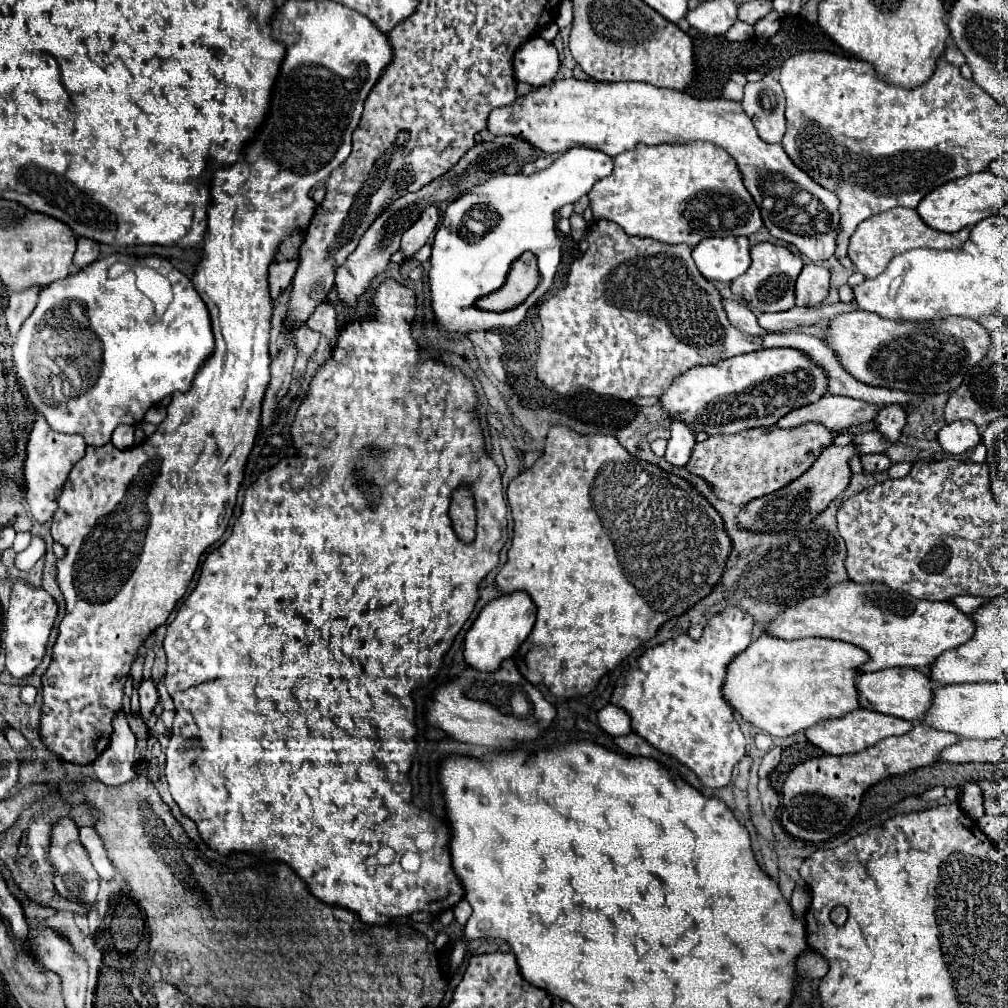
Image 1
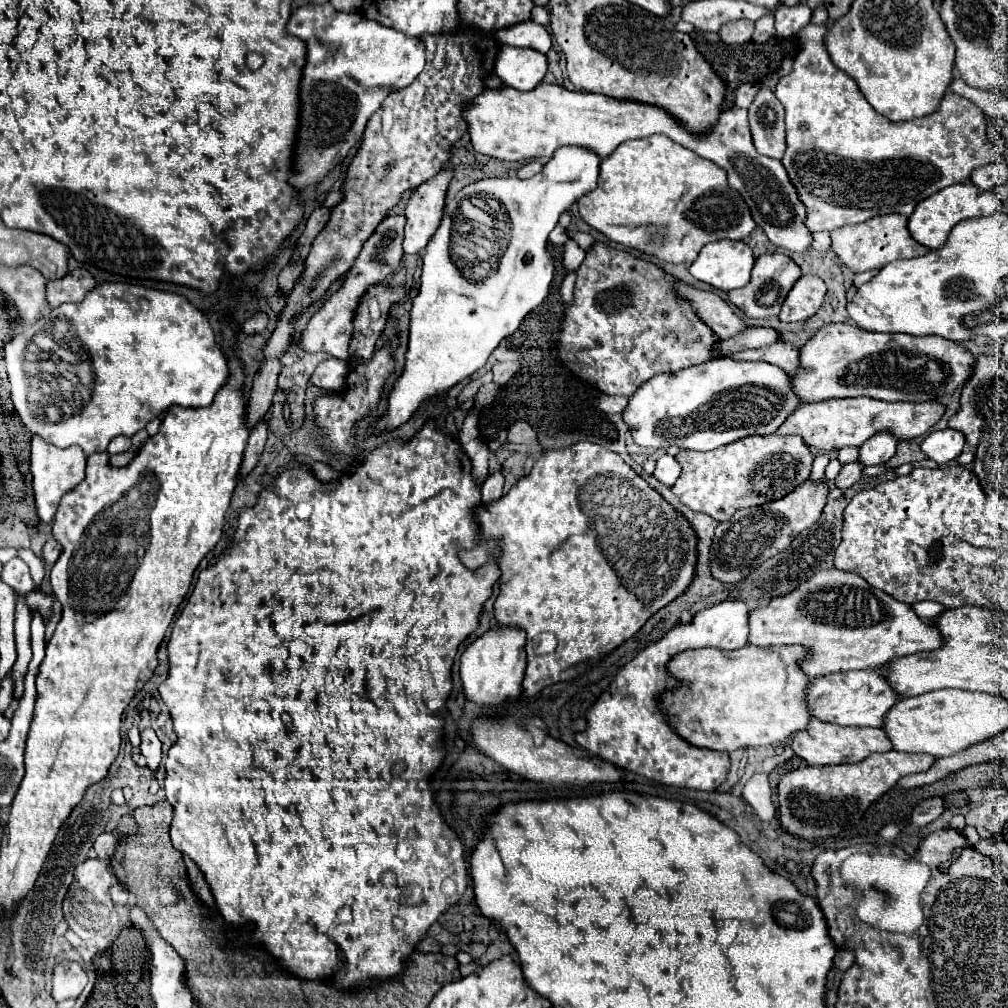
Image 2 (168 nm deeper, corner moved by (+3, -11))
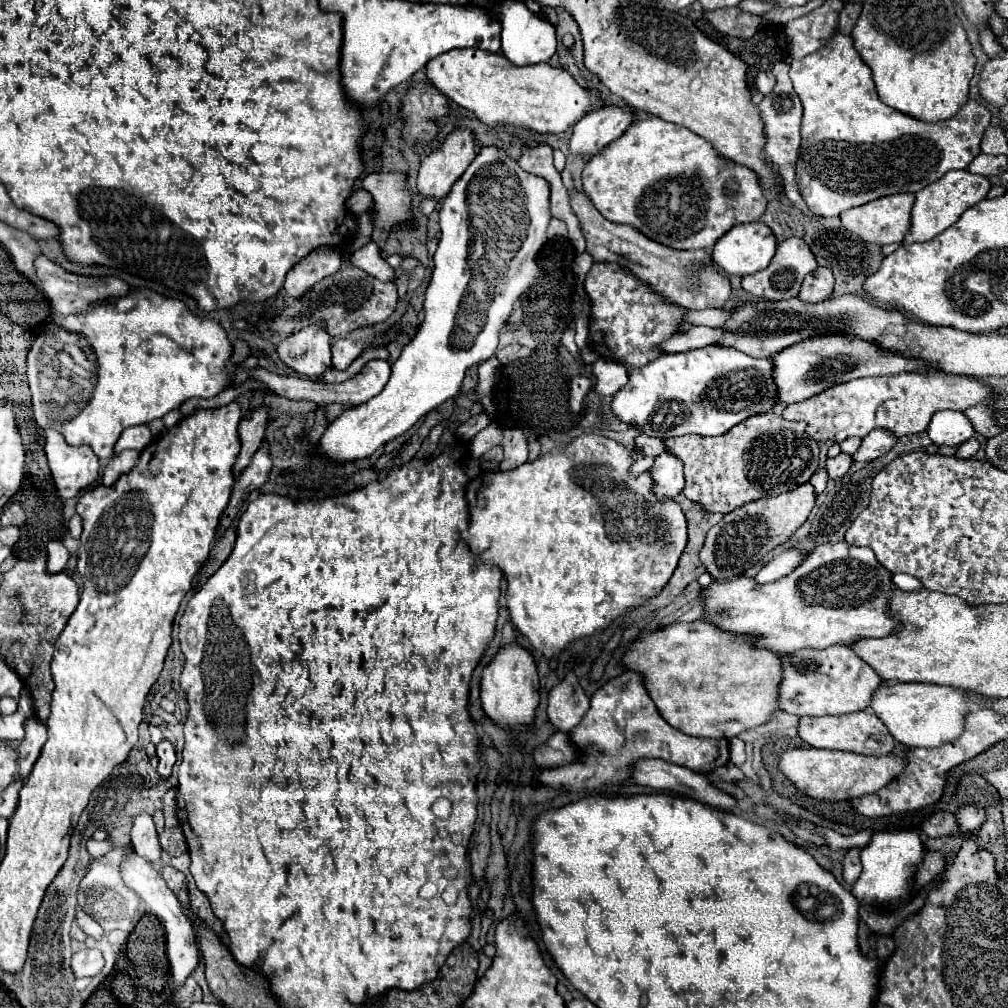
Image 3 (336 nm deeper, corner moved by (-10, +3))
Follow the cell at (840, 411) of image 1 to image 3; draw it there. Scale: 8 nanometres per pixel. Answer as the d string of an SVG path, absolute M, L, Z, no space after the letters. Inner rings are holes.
M907 373L897 377L865 377L853 379L841 385L833 385L805 401L787 405L781 415L789 421L805 421L807 433L815 441L837 441L845 437L865 437L871 429L883 427L893 431L897 437L921 433L927 429L931 417L937 411L953 409L965 411L979 403L991 403L995 395L973 377L955 377L945 373Z

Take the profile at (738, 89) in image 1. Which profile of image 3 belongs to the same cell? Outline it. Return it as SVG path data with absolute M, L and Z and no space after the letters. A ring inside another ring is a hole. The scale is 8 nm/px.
M761 71L761 73L757 75L755 85L757 85L757 91L759 91L761 95L771 93L771 89L773 89L773 85L775 85L775 77L773 77L773 73L771 73L771 71Z

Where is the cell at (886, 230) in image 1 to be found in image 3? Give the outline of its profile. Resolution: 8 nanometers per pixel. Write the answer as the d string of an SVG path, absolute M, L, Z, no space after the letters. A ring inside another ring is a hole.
M901 193L901 195L889 195L883 199L875 199L863 207L855 207L849 211L843 211L839 215L843 227L851 233L855 233L861 241L875 243L875 245L889 245L889 243L901 243L903 237L911 229L911 209L915 203L915 195Z

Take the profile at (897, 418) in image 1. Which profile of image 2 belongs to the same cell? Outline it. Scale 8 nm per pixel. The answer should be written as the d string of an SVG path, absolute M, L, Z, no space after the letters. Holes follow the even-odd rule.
M886 433L870 437L858 449L858 463L864 465L864 467L884 465L886 461L890 461L894 457L896 443L898 443L898 439L894 439L892 435L886 435Z

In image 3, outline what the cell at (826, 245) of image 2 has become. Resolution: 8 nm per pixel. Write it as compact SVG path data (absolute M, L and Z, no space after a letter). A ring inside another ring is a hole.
M777 63L773 67L773 73L777 77L777 85L775 89L763 97L763 101L759 103L759 115L761 115L761 123L763 123L763 133L765 133L765 155L779 165L779 171L783 173L784 192L794 206L804 215L819 219L817 215L812 213L802 198L798 185L795 180L795 163L799 157L799 125L801 125L801 101L797 97L797 93L793 91L791 79L789 79L789 63Z

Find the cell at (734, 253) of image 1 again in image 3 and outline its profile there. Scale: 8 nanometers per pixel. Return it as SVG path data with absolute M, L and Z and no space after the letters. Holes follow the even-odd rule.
M763 223L731 227L713 247L713 261L729 275L751 275L763 271L775 255L775 237Z

